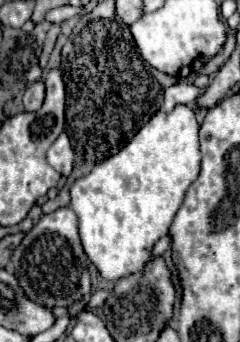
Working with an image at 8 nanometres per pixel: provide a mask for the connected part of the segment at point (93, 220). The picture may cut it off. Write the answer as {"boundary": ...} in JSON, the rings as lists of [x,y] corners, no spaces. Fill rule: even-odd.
{"boundary":[[[176,106],[170,114],[164,110],[156,112],[152,120],[136,136],[130,144],[126,144],[116,156],[96,164],[90,174],[78,178],[72,186],[72,204],[70,208],[78,216],[78,230],[82,248],[88,260],[98,268],[100,276],[106,282],[116,282],[124,276],[140,272],[144,264],[152,258],[154,244],[168,234],[168,228],[184,200],[188,186],[196,180],[200,172],[200,144],[198,144],[198,122],[194,112],[188,106]]]}

